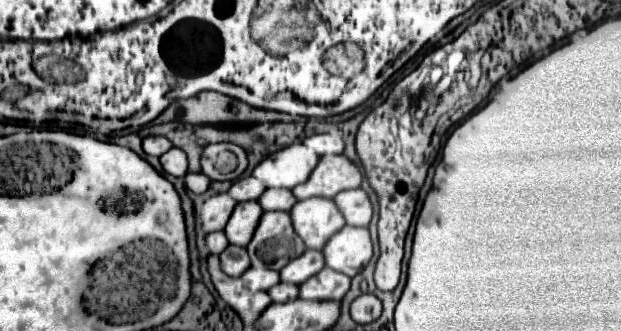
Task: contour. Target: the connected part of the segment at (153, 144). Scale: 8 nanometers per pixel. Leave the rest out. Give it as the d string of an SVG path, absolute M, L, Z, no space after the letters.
M147 136L143 140L143 150L145 150L145 154L151 154L151 156L163 156L171 148L173 148L173 144L165 136Z

